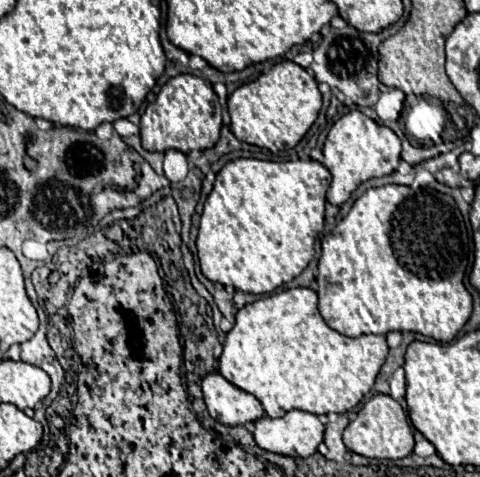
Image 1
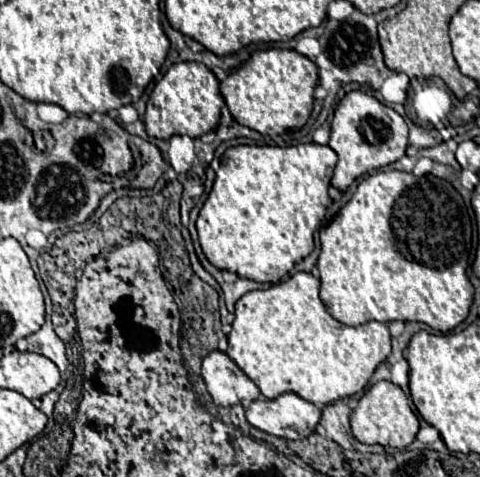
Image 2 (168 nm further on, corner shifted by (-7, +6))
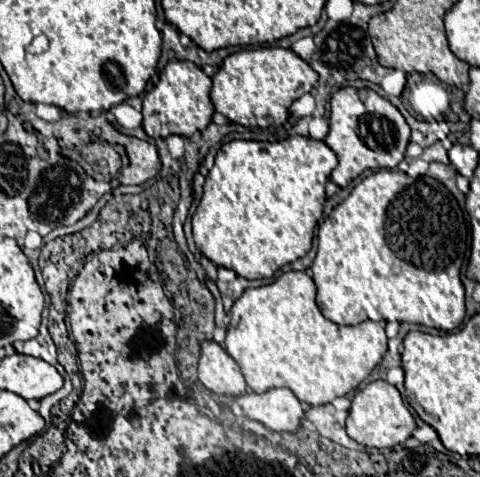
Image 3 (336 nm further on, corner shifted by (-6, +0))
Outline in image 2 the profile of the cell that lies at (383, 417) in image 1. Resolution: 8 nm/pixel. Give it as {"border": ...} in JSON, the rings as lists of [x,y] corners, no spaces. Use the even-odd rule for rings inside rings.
{"border":[[[375,382],[361,398],[357,408],[351,412],[351,430],[353,436],[363,444],[381,444],[381,446],[393,446],[393,448],[405,448],[409,446],[417,432],[419,432],[419,420],[415,412],[409,406],[409,398],[405,392],[395,386],[393,382]]]}

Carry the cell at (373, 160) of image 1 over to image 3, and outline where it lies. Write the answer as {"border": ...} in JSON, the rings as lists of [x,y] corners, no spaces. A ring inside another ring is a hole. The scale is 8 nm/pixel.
{"border":[[[340,88],[330,100],[330,132],[326,144],[338,156],[338,168],[330,180],[340,188],[346,188],[364,170],[372,168],[394,168],[404,160],[406,146],[410,142],[410,126],[404,116],[382,96],[370,88]]]}

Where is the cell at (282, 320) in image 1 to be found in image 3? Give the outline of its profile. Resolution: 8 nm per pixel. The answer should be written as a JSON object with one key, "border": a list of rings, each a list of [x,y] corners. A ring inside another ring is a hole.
{"border":[[[284,272],[272,284],[248,288],[234,302],[224,348],[238,362],[248,386],[254,392],[264,394],[272,388],[290,388],[300,402],[322,406],[338,396],[350,394],[370,376],[388,352],[388,338],[384,334],[384,322],[366,320],[358,326],[338,326],[326,320],[314,300],[314,280],[306,272]]]}

